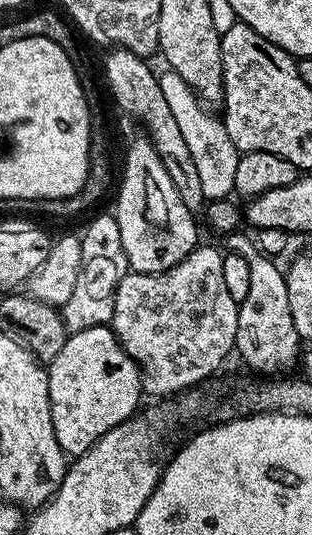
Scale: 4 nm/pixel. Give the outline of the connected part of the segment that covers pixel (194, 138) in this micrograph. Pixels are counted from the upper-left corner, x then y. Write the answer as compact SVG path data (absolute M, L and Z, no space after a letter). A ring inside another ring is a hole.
M167 71L159 77L161 91L173 111L173 120L185 135L185 147L193 155L193 164L197 166L197 176L201 179L201 191L207 199L227 199L235 193L233 173L237 171L240 152L234 148L229 135L223 132L222 124L210 117L212 110L204 106L198 95L184 85L180 77Z

